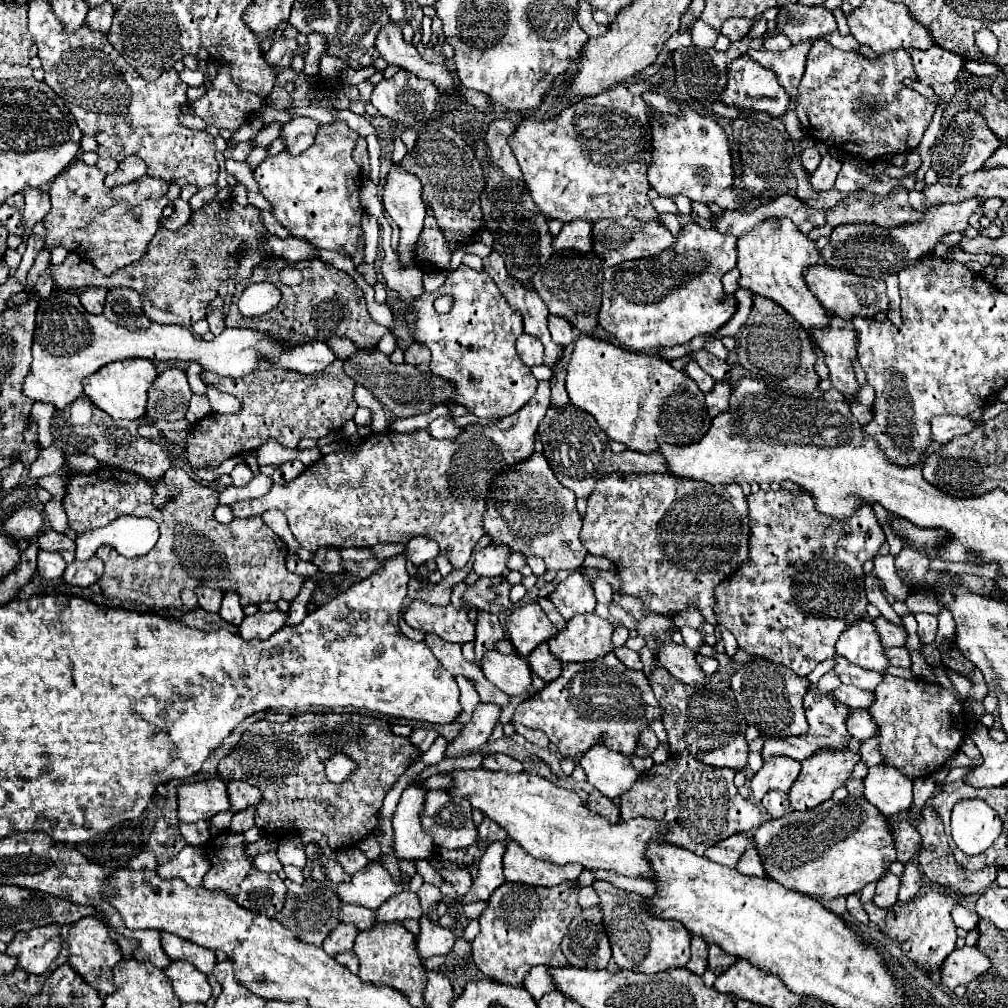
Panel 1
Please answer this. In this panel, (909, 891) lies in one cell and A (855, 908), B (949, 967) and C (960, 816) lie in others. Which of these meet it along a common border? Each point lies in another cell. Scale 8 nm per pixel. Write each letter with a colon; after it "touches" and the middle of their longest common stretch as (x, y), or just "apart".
A: apart
B: apart
C: apart

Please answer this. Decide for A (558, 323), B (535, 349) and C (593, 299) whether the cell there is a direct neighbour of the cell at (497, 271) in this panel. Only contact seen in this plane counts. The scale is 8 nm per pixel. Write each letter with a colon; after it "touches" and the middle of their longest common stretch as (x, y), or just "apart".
A: touches (550, 333)
B: touches (540, 343)
C: touches (541, 298)

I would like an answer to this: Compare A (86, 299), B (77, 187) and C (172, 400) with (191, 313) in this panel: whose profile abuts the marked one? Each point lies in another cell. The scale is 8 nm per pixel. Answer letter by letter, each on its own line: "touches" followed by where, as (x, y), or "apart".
A: touches (93, 286)
B: touches (117, 269)
C: apart

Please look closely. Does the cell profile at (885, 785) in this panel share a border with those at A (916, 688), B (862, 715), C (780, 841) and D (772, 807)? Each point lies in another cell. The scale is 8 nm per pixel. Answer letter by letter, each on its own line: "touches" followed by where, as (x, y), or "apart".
A: touches (899, 770)
B: apart
C: touches (876, 806)
D: apart

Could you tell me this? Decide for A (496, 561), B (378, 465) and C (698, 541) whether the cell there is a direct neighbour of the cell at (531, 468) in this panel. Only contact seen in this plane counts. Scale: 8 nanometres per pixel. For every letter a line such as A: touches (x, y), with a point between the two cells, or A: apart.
A: touches (504, 545)
B: touches (490, 489)
C: touches (581, 539)

